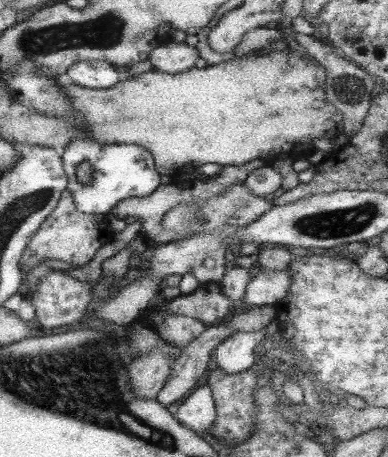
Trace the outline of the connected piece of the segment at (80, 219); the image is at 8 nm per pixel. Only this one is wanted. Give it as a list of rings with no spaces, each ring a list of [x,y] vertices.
[[[64,189],[64,192],[58,199],[58,204],[50,211],[49,216],[40,224],[38,230],[31,236],[30,242],[26,244],[24,252],[20,255],[18,260],[21,271],[21,284],[28,282],[26,274],[40,264],[40,260],[60,260],[60,262],[66,262],[70,266],[78,268],[84,266],[92,256],[94,252],[108,244],[112,240],[114,231],[111,228],[102,228],[104,220],[102,215],[99,214],[86,214],[80,212],[76,206],[74,206],[74,200],[72,194],[68,189]]]

